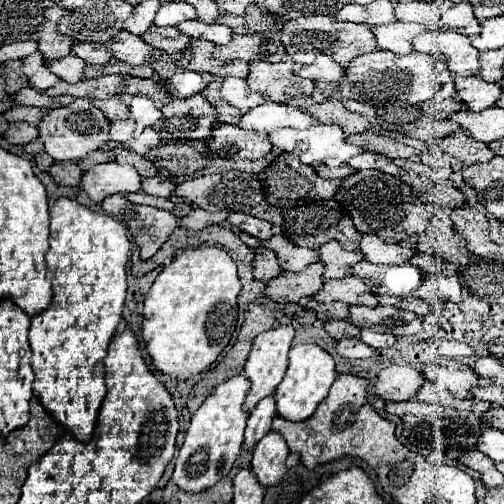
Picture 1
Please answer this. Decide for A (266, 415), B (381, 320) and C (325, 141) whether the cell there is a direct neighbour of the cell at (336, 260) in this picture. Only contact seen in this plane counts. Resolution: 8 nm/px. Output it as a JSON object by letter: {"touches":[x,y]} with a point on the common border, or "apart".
{"A":"apart","B":"apart","C":"apart"}

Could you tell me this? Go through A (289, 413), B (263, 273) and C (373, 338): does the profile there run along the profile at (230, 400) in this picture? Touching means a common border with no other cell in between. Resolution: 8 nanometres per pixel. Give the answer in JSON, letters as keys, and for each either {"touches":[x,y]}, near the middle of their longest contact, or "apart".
{"A":"apart","B":"apart","C":"apart"}

